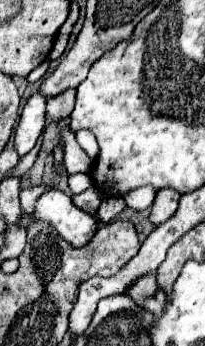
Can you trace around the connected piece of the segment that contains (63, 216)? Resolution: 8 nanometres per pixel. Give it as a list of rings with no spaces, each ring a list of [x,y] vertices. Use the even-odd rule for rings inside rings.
[[[58,189],[44,191],[36,201],[36,211],[24,213],[18,225],[28,229],[32,223],[38,221],[46,221],[48,225],[52,225],[58,235],[70,241],[70,245],[74,245],[76,249],[88,245],[98,229],[96,217],[78,209],[70,201],[70,197]]]

